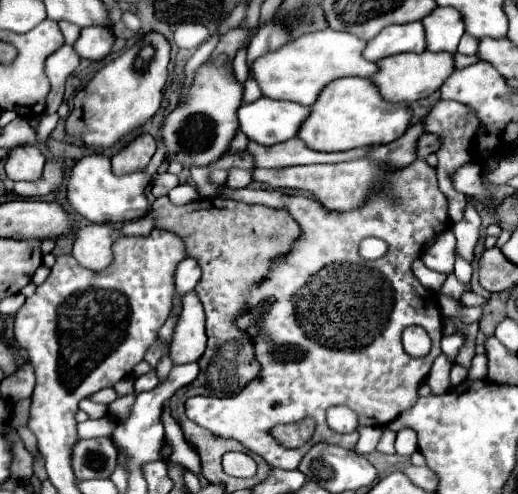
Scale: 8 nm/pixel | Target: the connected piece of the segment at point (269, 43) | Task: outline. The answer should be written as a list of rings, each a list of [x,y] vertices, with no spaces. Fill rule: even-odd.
[[[268,20],[258,32],[256,36],[250,40],[246,52],[248,52],[248,68],[252,66],[252,62],[272,50],[278,50],[280,46],[284,46],[288,42],[288,30],[282,24],[276,24],[276,20]]]

